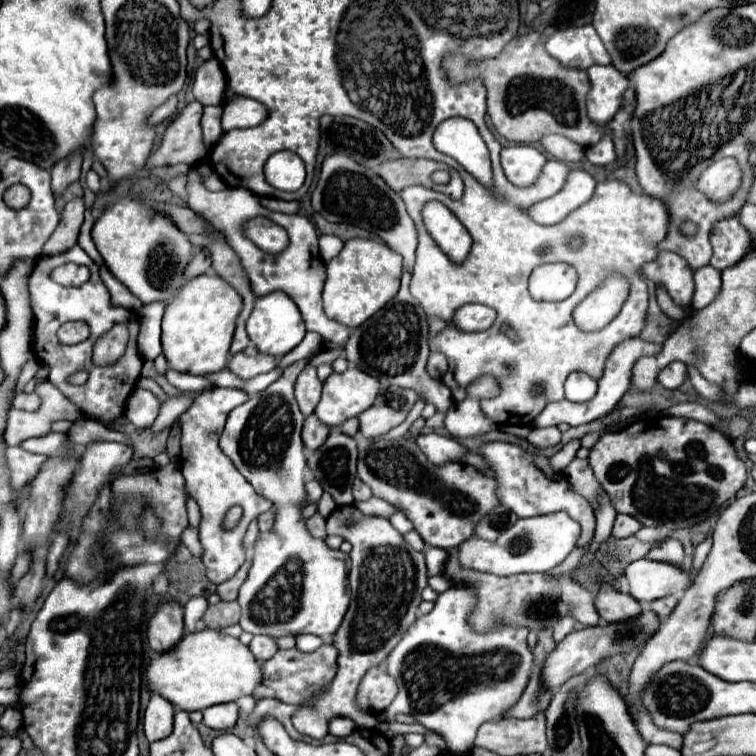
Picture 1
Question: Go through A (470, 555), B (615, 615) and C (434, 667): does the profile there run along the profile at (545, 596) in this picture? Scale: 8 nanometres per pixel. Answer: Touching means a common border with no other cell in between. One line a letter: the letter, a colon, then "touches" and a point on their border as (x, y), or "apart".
A: touches (493, 573)
B: touches (596, 609)
C: touches (474, 610)

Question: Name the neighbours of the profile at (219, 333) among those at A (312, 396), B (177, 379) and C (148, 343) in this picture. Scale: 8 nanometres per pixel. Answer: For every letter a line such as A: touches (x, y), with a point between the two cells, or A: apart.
A: apart
B: touches (188, 372)
C: touches (161, 329)

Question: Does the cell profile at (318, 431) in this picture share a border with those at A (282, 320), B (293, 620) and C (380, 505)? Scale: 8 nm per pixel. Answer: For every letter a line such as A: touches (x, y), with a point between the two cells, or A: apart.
A: apart
B: touches (301, 434)
C: apart

